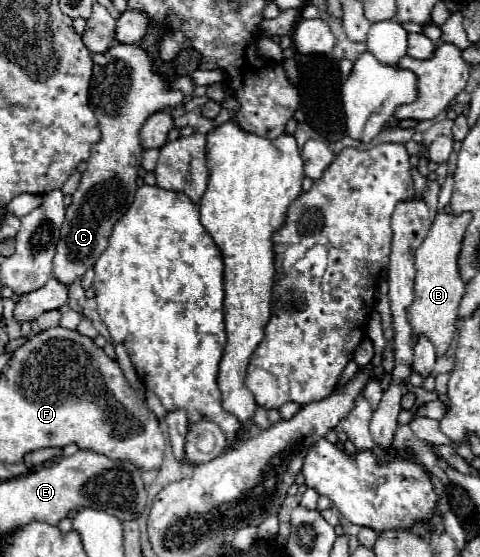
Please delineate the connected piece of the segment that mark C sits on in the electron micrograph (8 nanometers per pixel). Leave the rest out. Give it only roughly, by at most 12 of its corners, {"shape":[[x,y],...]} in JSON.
{"shape":[[136,44],[94,54],[102,138],[66,208],[54,276],[108,248],[142,162],[140,126],[182,92]]}

